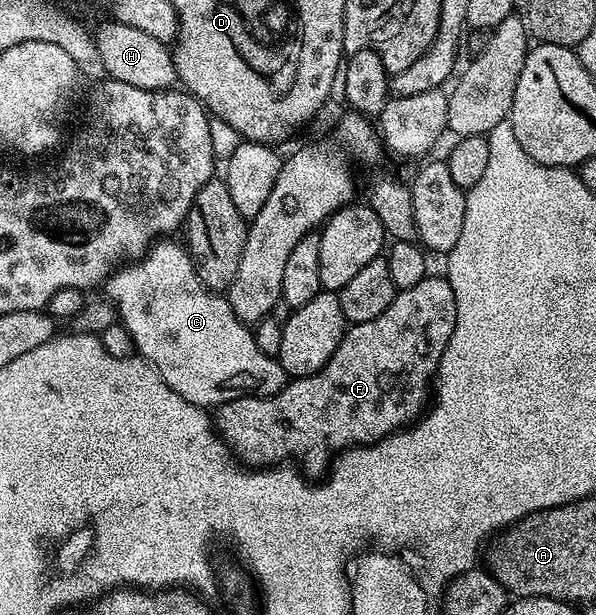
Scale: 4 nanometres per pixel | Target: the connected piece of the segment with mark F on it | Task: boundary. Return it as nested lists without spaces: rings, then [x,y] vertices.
[[[429,274],[425,276],[422,282],[418,282],[418,286],[399,289],[394,302],[390,302],[390,306],[386,306],[386,310],[382,310],[382,314],[378,314],[378,318],[370,318],[370,322],[351,325],[345,331],[338,350],[334,350],[330,362],[326,362],[326,366],[322,366],[322,370],[318,370],[309,376],[297,376],[289,379],[285,383],[284,389],[273,396],[246,396],[240,394],[235,398],[228,399],[225,404],[219,405],[214,412],[216,431],[220,433],[221,438],[224,439],[224,443],[228,445],[229,449],[245,465],[280,466],[285,462],[295,462],[302,469],[305,477],[323,477],[330,467],[330,457],[333,454],[339,453],[345,448],[354,448],[361,444],[372,444],[376,440],[381,440],[384,436],[389,436],[394,431],[403,430],[409,427],[425,411],[426,405],[430,400],[430,389],[434,384],[436,368],[440,365],[440,359],[446,350],[446,342],[450,342],[450,334],[454,334],[455,321],[456,299],[454,298],[454,290],[450,290],[450,282],[443,275],[435,276],[435,274]]]

